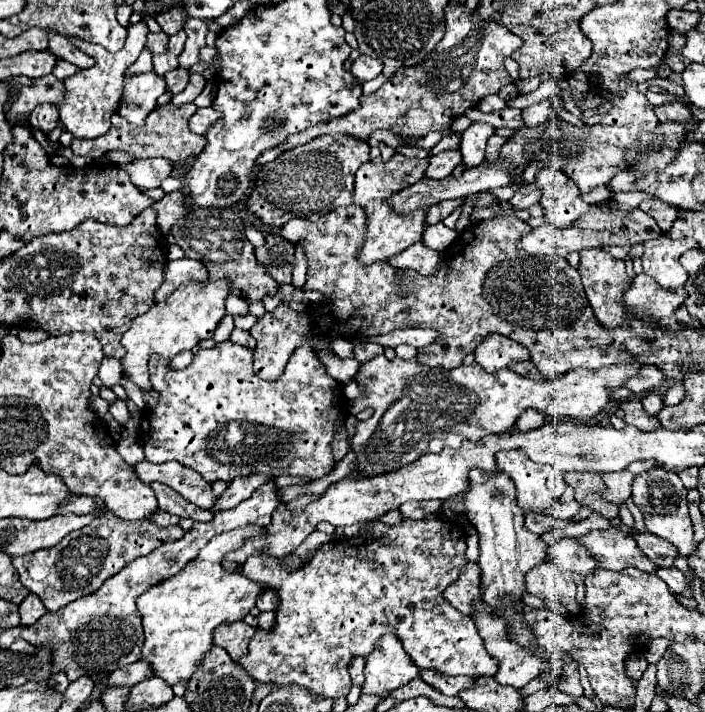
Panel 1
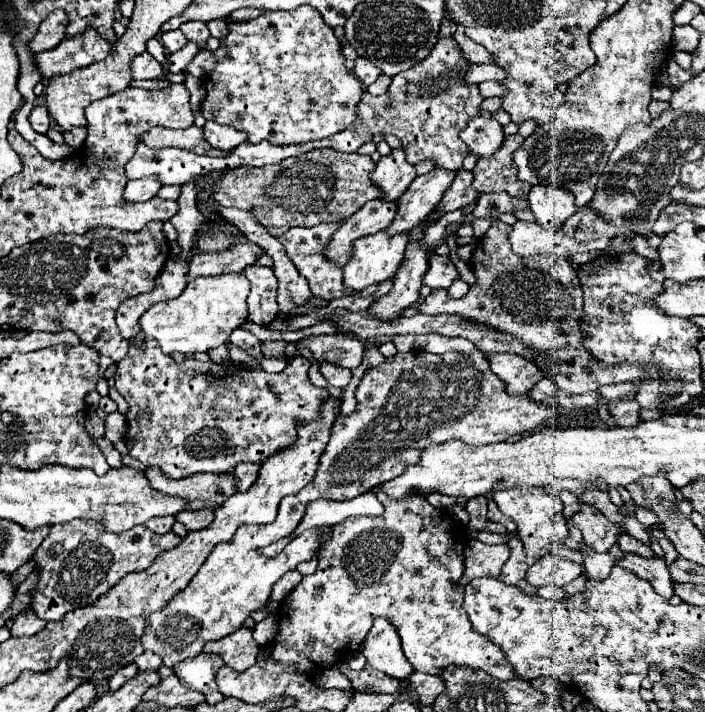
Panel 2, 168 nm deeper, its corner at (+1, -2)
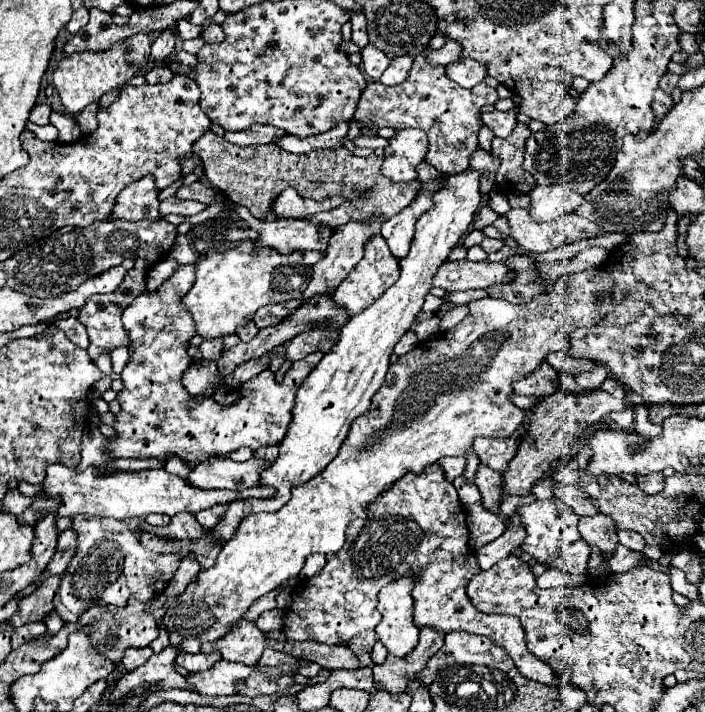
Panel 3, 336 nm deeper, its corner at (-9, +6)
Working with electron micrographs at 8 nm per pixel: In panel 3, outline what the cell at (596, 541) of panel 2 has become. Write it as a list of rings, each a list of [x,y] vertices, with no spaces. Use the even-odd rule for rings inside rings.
[[[599,513],[595,517],[583,517],[579,521],[579,533],[581,533],[581,537],[589,545],[597,547],[601,551],[601,555],[603,555],[605,561],[613,555],[613,551],[619,545],[615,531],[617,531],[615,523],[611,521],[611,517],[603,515],[603,513]]]

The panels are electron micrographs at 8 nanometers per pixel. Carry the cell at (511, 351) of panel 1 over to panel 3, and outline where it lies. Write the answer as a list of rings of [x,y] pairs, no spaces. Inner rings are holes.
[[[545,361],[533,373],[529,373],[523,381],[513,383],[513,393],[529,395],[529,397],[547,397],[559,389],[559,373]]]

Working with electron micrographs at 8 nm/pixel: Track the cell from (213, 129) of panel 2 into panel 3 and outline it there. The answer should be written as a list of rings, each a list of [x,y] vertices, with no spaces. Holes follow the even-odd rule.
[[[251,125],[247,131],[235,131],[235,133],[225,133],[225,139],[235,145],[269,145],[275,143],[279,137],[283,137],[283,129],[271,127],[271,125]]]

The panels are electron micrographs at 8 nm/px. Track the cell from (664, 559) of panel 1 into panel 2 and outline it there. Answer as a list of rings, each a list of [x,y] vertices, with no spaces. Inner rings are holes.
[[[621,533],[621,535],[619,535],[619,539],[617,539],[617,543],[619,543],[621,551],[637,553],[637,555],[641,555],[641,557],[655,557],[655,551],[653,551],[649,545],[645,545],[645,543],[637,541],[637,539],[635,539],[635,537],[631,537],[629,533]]]

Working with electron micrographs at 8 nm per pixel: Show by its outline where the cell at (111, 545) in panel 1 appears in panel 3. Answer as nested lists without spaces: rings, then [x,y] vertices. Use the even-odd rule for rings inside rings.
[[[73,517],[73,529],[79,535],[77,555],[61,575],[61,585],[53,599],[55,611],[63,621],[77,621],[91,607],[125,607],[131,595],[139,601],[149,601],[165,591],[181,557],[145,549],[135,535],[135,529],[139,527],[139,519],[117,521],[103,517]]]

